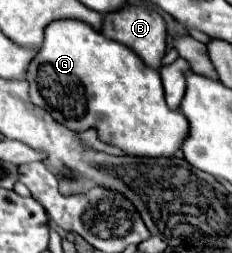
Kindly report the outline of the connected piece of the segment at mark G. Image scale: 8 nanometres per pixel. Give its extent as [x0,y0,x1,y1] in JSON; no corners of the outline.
[26,20,190,156]

